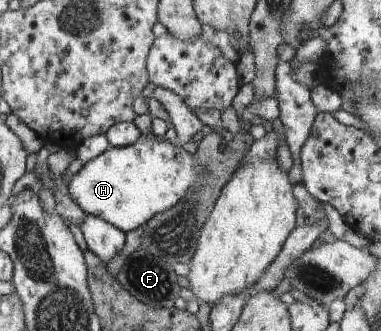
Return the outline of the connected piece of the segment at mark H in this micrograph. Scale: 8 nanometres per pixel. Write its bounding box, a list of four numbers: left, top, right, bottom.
[68,136,201,234]

